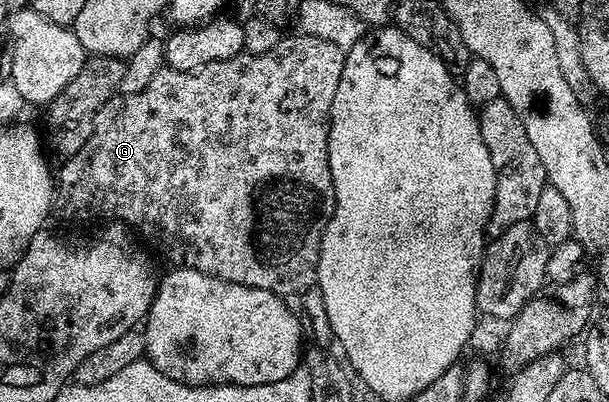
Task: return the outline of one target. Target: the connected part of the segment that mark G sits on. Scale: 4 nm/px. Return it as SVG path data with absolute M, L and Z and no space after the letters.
M295 34L289 39L288 36L281 38L280 43L270 49L270 53L241 53L233 59L211 63L197 71L176 71L167 65L163 66L154 73L150 83L140 93L129 95L123 100L125 103L120 111L120 119L97 119L92 130L92 139L86 141L86 145L82 145L78 153L63 160L61 167L64 168L58 171L59 202L61 199L65 209L72 215L112 215L108 217L115 217L129 228L137 227L141 235L139 238L145 244L153 243L176 267L189 267L222 281L266 289L281 297L296 295L307 287L315 288L322 237L336 208L328 156L328 127L332 124L334 93L338 93L345 52L338 45L330 45L330 41L322 41L322 37Z

